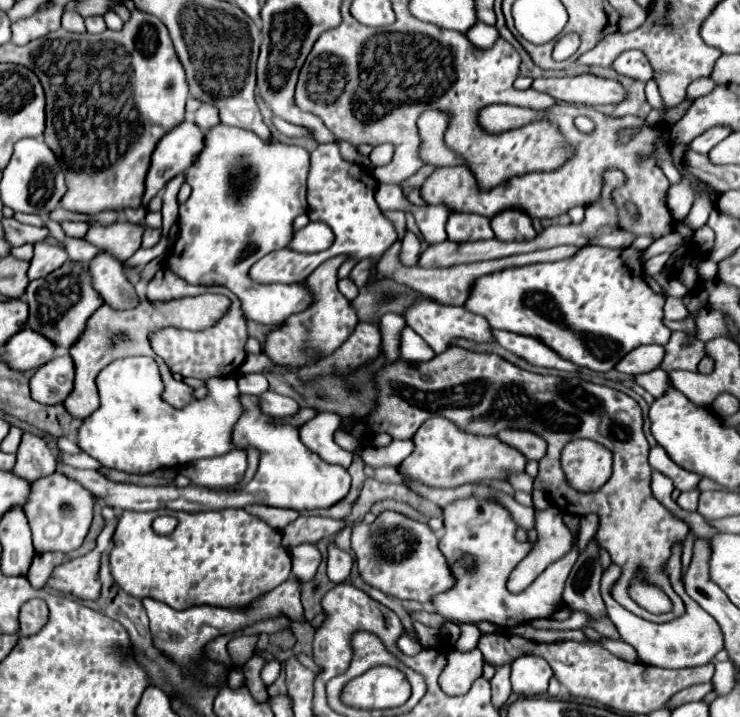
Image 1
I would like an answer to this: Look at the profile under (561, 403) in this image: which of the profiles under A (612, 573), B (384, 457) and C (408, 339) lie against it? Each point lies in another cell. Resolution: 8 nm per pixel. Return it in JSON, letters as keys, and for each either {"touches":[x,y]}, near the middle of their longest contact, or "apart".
{"A":{"touches":[670,583]},"B":{"touches":[402,439]},"C":{"touches":[417,363]}}

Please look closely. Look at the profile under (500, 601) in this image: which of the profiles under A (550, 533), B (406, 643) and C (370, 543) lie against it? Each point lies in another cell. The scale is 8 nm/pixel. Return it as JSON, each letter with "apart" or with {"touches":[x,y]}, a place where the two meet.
{"A":{"touches":[537,575]},"B":"apart","C":{"touches":[449,570]}}

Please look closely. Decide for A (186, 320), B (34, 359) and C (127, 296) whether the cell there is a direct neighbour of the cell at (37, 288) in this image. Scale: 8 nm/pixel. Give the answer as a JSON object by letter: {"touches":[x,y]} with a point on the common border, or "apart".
{"A":{"touches":[84,327]},"B":{"touches":[44,336]},"C":{"touches":[93,287]}}

